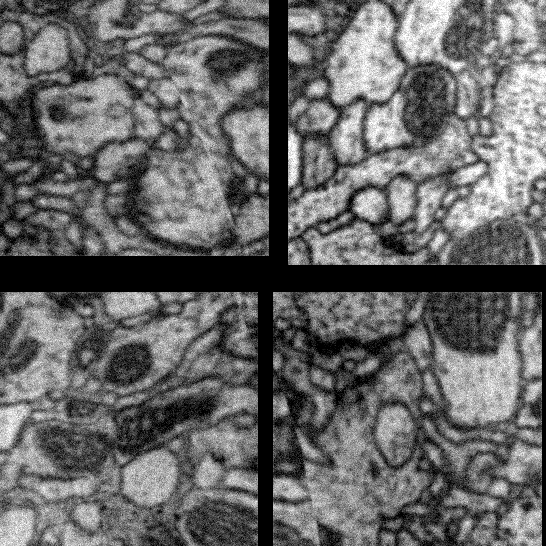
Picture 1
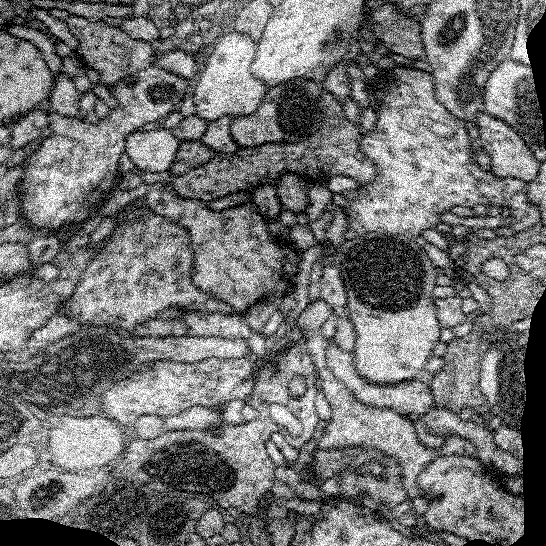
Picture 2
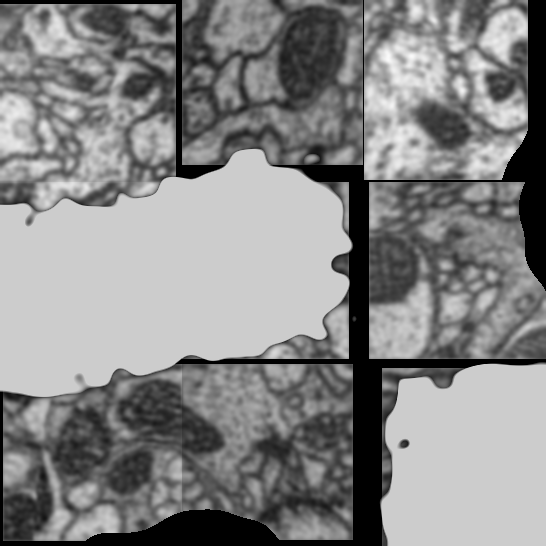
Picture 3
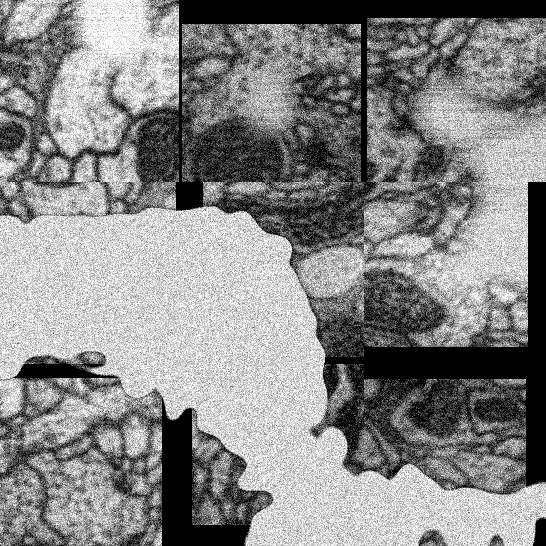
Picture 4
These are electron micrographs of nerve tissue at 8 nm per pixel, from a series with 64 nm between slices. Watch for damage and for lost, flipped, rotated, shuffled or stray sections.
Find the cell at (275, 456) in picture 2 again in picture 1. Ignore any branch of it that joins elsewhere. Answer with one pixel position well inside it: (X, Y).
(395, 525)

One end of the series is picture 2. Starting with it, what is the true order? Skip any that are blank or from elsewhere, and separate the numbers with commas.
2, 4, 1, 3

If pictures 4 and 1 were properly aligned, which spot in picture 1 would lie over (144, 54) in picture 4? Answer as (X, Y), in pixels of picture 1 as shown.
(415, 17)

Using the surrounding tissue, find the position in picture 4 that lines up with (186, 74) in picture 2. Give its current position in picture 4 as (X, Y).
(32, 106)

